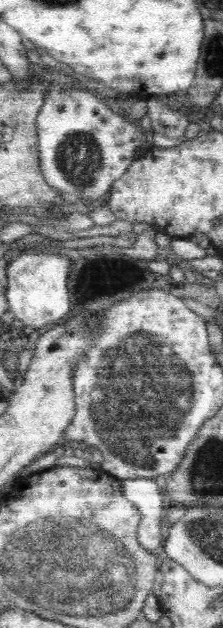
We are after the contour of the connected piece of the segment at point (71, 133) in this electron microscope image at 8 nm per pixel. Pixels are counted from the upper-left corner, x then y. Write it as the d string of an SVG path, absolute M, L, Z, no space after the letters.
M51 88L37 117L37 147L39 165L47 185L63 193L76 195L82 202L109 200L111 185L129 169L135 161L135 150L146 144L144 130L134 119L129 118L107 99L92 91Z

